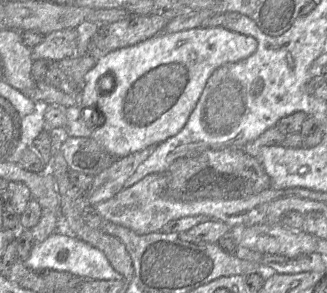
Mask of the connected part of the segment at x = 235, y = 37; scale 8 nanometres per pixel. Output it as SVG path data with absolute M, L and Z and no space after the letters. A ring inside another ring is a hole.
M197 27L197 28L193 28L193 29L188 29L188 30L184 30L184 31L179 31L179 32L175 32L175 33L168 33L168 32L164 32L164 31L163 31L163 32L161 32L161 33L159 33L159 34L157 34L157 35L155 35L155 36L153 36L153 37L151 37L151 38L149 38L149 39L146 39L146 40L144 40L144 41L141 41L141 42L139 42L139 43L137 43L137 44L135 44L135 45L132 45L132 46L128 46L128 47L125 47L125 48L120 48L120 49L116 49L116 50L113 50L113 51L110 51L110 52L108 52L108 53L105 53L105 54L103 54L103 55L102 55L102 56L100 56L100 57L99 57L99 58L98 58L98 60L97 60L97 63L96 63L96 65L95 65L95 66L94 66L94 67L93 67L93 68L92 68L92 69L91 69L91 70L89 70L89 71L88 71L88 72L87 72L87 73L86 73L86 74L85 74L85 87L84 87L84 89L83 89L83 91L82 91L82 93L81 93L81 94L80 94L80 96L79 96L79 105L81 105L81 107L82 107L82 108L83 108L83 109L88 109L88 108L94 108L94 109L95 109L95 114L96 114L96 116L97 116L97 117L99 117L99 123L100 123L100 124L99 124L99 123L97 123L97 122L96 122L96 128L95 128L95 130L94 130L94 131L93 131L93 132L92 132L92 134L91 134L91 136L90 136L90 138L92 138L92 139L93 139L93 140L95 140L95 141L96 141L96 142L97 142L97 143L99 143L99 144L100 144L100 145L101 145L101 146L102 146L102 147L103 147L103 148L104 148L104 149L105 149L105 150L106 150L106 151L108 151L108 152L109 152L109 153L110 153L110 154L112 154L112 155L114 155L114 156L115 156L115 157L117 157L117 158L118 158L118 159L120 159L120 158L124 158L124 157L126 157L126 156L128 156L128 155L130 155L130 154L132 154L132 153L135 153L135 152L137 152L137 151L140 151L140 150L143 150L143 149L145 149L145 148L147 148L147 147L149 147L149 146L152 146L152 145L158 145L158 144L159 144L159 143L161 143L161 142L163 142L163 141L165 141L165 140L167 140L167 139L168 139L168 138L170 138L170 137L172 137L172 136L174 136L174 135L176 135L176 134L177 134L177 133L179 133L179 132L180 132L180 131L181 131L181 130L182 130L182 129L183 129L183 127L184 127L184 126L185 126L185 125L186 125L186 123L187 123L187 121L188 121L188 118L189 118L189 116L190 116L190 115L191 115L191 113L192 113L192 111L193 111L193 110L194 110L194 108L195 108L195 106L196 106L196 104L197 104L197 102L198 102L198 100L199 100L199 98L200 98L200 96L201 96L201 94L202 94L202 92L203 92L203 90L204 90L204 87L205 87L205 85L206 85L206 82L207 82L207 80L208 80L208 78L209 78L209 77L210 77L210 75L211 75L211 74L212 74L212 73L213 73L213 71L214 71L214 70L216 70L216 69L217 69L217 68L218 68L218 67L220 67L220 66L222 66L222 65L223 65L223 64L226 64L226 63L233 63L233 62L237 62L237 61L240 61L240 60L243 60L243 59L245 59L245 58L247 58L247 57L249 57L249 56L250 56L250 55L252 55L252 54L253 54L253 53L254 53L254 52L255 52L255 51L256 51L256 49L257 49L257 46L258 46L258 43L257 43L257 40L256 40L256 39L255 39L255 38L253 38L253 37L251 37L251 36L247 36L247 35L244 35L244 34L241 34L241 33L238 33L238 32L234 32L234 31L230 31L230 30L228 30L228 29L226 29L226 28L224 28L224 27L215 27L215 28L209 28L209 27ZM112 76L113 76L113 79L114 79L114 88L113 88L113 89L112 89L112 90L111 90L111 92L110 92L110 89L108 89L108 88L109 88L109 84L111 84L111 83L112 83L112 82L110 82L110 83L109 83L109 80L110 80L110 79L111 79L111 77L112 77Z

